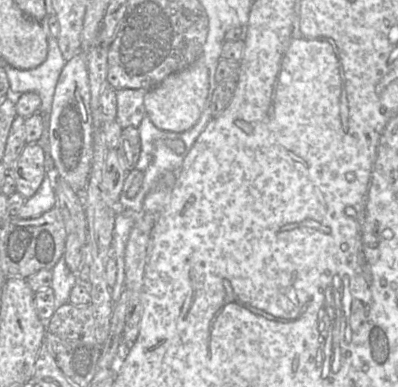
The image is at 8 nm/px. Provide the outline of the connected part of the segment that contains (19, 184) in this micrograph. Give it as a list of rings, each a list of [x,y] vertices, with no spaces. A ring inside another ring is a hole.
[[[38,143],[26,144],[8,174],[13,177],[17,192],[25,199],[33,196],[47,175],[42,147]]]

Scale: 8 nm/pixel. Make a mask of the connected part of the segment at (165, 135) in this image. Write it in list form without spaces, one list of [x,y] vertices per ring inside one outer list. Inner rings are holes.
[[[206,99],[203,112],[198,122],[191,129],[185,132],[171,132],[161,130],[152,123],[152,121],[147,115],[145,115],[139,127],[137,127],[141,139],[140,157],[138,159],[135,168],[130,172],[126,173],[126,178],[124,180],[119,202],[118,204],[113,204],[116,214],[117,212],[122,212],[124,210],[132,210],[141,214],[142,212],[144,212],[143,210],[144,198],[156,186],[157,181],[161,179],[165,173],[176,173],[176,175],[178,175],[178,172],[182,167],[184,158],[190,152],[197,137],[208,125],[210,120],[213,118],[211,113],[211,102],[212,99]],[[161,139],[170,139],[170,140],[180,139],[184,142],[185,149],[181,154],[177,154],[172,149],[170,149],[164,142],[162,142]],[[131,185],[141,185],[141,186],[137,195],[134,198],[127,198],[126,193],[131,187]]]

